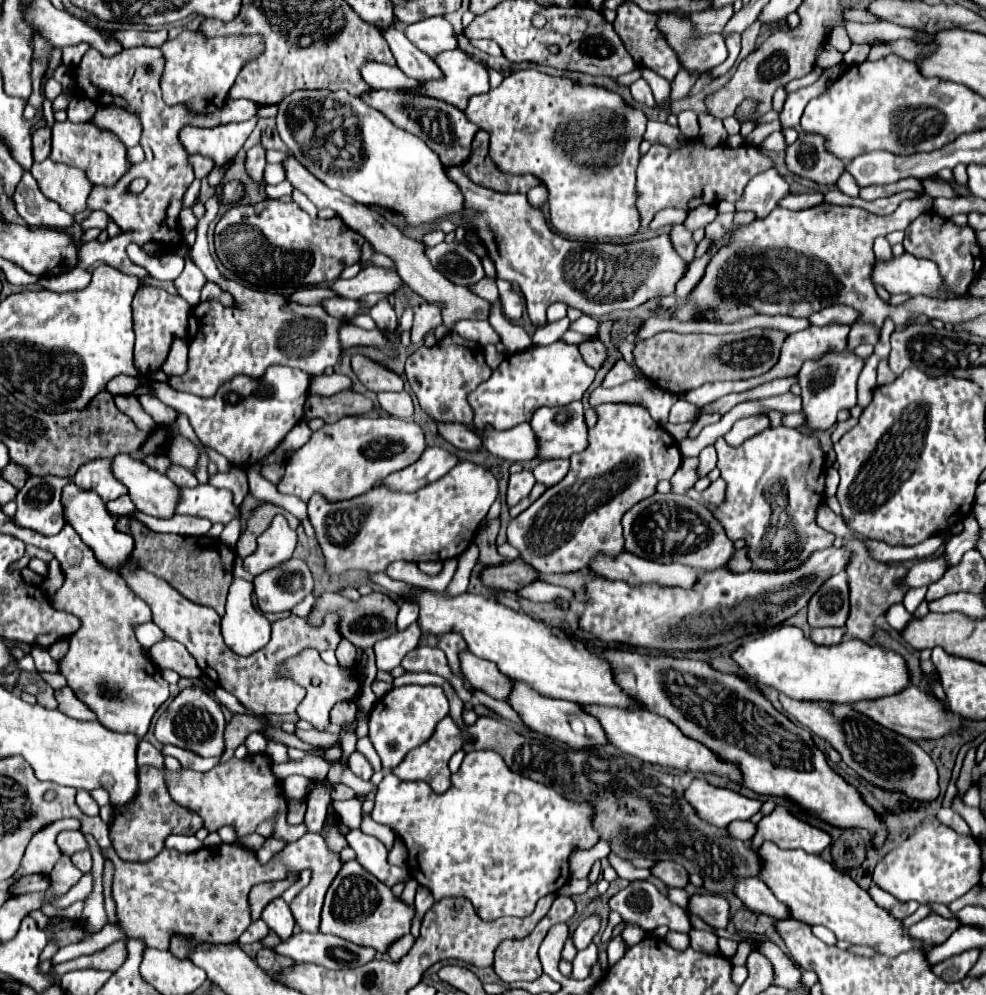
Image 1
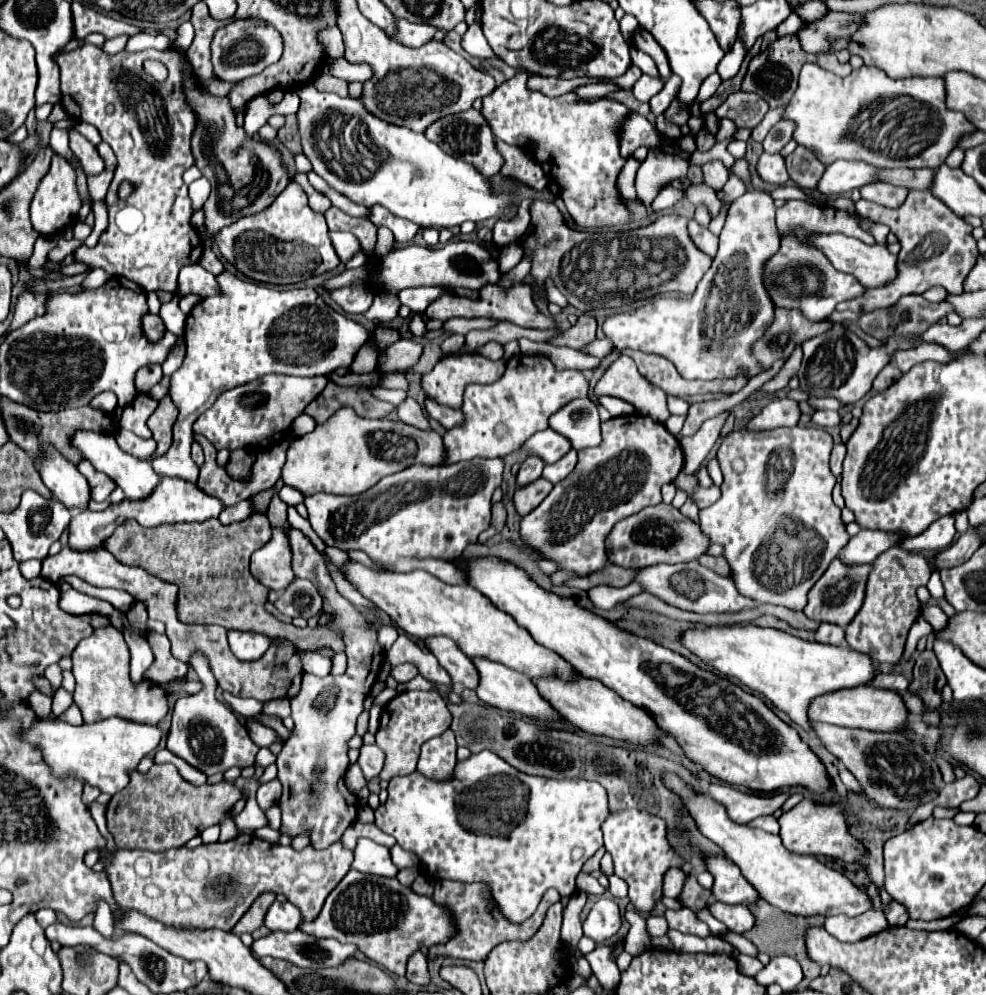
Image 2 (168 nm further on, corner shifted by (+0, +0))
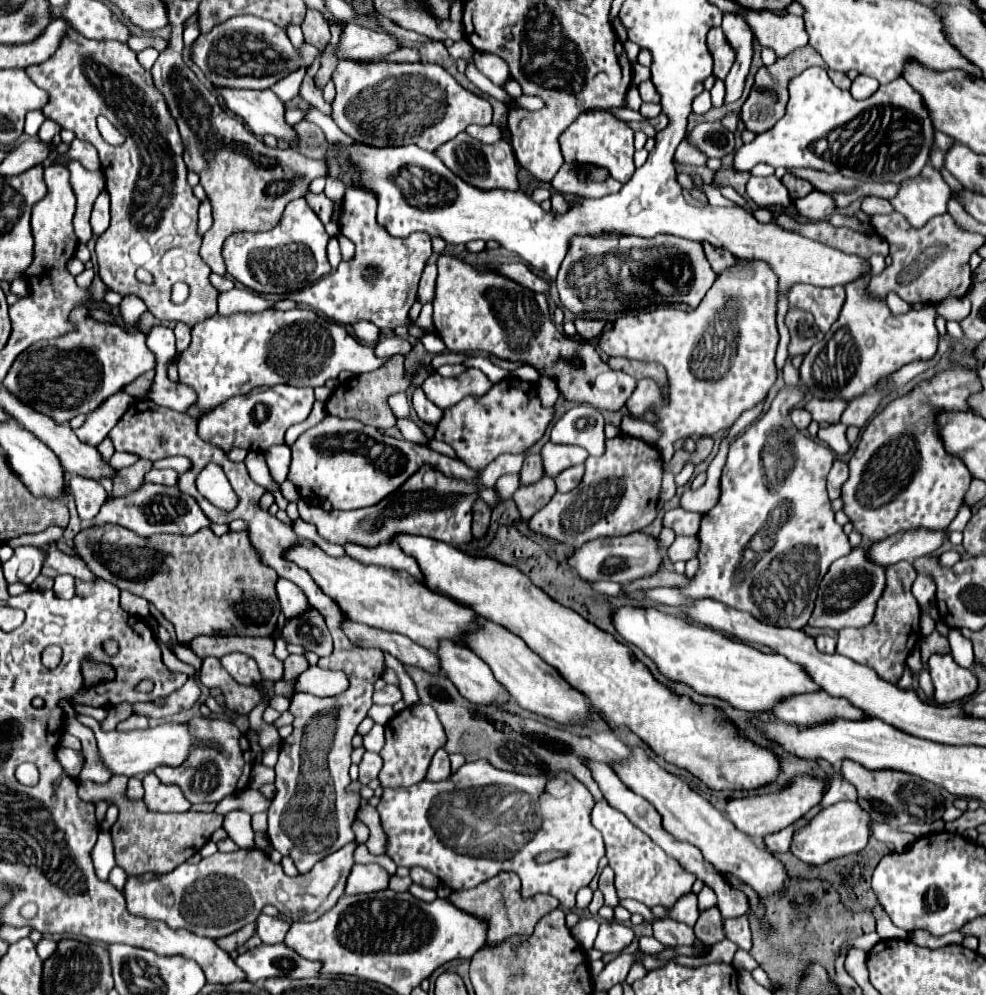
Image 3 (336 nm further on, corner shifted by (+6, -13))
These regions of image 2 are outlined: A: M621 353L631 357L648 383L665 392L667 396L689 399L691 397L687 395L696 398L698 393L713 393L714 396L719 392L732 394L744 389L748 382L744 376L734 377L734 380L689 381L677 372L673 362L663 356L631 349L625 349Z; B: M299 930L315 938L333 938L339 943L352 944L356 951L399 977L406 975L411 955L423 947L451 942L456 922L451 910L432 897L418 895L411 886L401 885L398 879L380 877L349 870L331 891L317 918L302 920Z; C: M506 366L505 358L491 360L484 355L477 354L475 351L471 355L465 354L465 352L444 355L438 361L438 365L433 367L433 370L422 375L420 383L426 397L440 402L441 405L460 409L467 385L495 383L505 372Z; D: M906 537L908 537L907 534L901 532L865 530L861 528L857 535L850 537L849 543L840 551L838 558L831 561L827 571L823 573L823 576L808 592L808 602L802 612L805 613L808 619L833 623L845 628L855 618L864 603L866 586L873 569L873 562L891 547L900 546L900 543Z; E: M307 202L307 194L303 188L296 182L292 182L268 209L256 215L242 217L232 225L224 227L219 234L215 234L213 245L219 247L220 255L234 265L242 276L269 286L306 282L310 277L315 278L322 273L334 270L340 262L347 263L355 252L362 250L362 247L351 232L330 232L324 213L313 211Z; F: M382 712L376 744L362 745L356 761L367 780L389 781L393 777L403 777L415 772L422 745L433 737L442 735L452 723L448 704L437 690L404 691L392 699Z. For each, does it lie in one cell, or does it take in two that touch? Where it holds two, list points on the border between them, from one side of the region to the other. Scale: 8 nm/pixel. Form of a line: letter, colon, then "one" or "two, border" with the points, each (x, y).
A: one
B: one
C: one
D: two, border (837, 558), (842, 559), (847, 564), (871, 564)
E: two, border (330, 232), (331, 244), (340, 261)
F: two, border (376, 743), (385, 756), (382, 769), (377, 775), (378, 778)

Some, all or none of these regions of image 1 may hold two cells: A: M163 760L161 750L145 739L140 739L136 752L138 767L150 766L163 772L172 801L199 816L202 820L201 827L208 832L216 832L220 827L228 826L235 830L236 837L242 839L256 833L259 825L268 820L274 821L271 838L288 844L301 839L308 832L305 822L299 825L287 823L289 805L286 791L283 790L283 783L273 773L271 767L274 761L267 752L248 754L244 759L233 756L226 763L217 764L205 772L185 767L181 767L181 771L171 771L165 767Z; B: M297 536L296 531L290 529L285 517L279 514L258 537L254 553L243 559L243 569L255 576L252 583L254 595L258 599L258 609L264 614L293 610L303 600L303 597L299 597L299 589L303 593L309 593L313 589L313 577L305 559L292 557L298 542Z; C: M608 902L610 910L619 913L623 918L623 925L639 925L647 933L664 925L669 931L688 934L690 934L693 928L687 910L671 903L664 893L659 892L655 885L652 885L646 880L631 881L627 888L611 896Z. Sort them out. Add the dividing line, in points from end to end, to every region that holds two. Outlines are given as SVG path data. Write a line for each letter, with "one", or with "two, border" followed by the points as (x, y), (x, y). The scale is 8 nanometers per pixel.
A: one
B: two, border (291, 557), (271, 568), (263, 570), (255, 576)
C: one

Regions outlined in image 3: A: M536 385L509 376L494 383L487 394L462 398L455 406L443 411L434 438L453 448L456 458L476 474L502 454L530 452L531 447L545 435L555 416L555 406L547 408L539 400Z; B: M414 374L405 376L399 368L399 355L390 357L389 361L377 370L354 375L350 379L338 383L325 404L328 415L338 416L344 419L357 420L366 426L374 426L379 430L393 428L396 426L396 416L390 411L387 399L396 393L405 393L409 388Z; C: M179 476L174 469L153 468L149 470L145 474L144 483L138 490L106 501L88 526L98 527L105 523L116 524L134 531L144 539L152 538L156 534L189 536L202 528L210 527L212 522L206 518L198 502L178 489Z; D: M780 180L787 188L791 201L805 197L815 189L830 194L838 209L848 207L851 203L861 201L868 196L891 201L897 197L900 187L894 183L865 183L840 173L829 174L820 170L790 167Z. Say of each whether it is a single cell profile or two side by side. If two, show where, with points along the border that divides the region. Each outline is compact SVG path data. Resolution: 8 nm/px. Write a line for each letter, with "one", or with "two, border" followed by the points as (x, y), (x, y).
A: one
B: one
C: two, border (144, 482), (149, 481), (177, 486)
D: two, border (788, 171), (802, 177), (814, 188)

